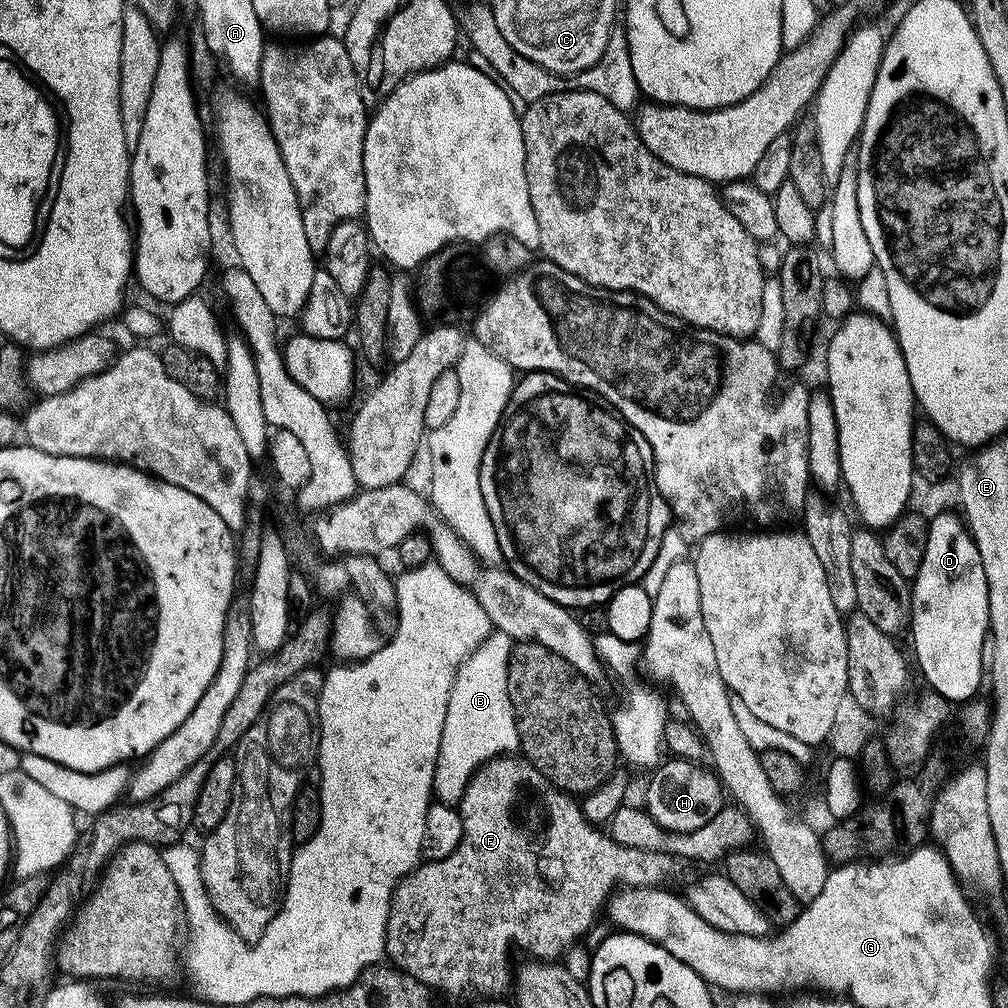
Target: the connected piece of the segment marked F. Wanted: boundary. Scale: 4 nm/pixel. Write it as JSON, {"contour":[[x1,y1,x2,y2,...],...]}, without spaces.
{"contour":[[505,754,502,756,495,756,493,760,488,760,484,763,479,770,477,770,470,779,468,779,468,785,466,790,462,794,460,803,458,805,458,811,462,817,462,842,458,846,458,850,454,850,454,854,450,854,446,858,441,860,430,860,424,863,421,863,415,870,411,872,408,876,404,877,396,886,396,891,392,893,392,905,390,906,390,914,388,915,388,937,386,938,386,946,384,951,386,953,387,959,391,961,395,967,399,968,400,971,410,974,418,982,422,982,426,985,429,990,433,993,439,994,439,992,445,992,448,996,480,996,479,998,500,998,503,997,503,992,513,987,514,984,514,972,510,967,508,969,508,951,511,950,512,944,517,944,524,952,529,952,527,955,529,957,535,958,541,962,552,962,557,958,563,957,565,953,575,945,577,942,583,941,583,936,591,930,592,927,596,924,596,919,599,916,602,916,602,913,605,911,606,905,610,897,619,889,621,886,626,888,659,888,661,886,668,886,671,880,676,880,680,875,683,874,684,868,686,868,685,861,666,854,665,852,651,852,650,850,634,850,630,846,622,846,614,842,611,836,608,835,607,831,601,830,599,827,593,826,590,824,581,812,581,805,577,803,575,799,569,793,561,792,560,789,555,788,554,785,548,781,544,775,541,774,536,767,530,763,530,761,525,760,523,755,520,754]]}

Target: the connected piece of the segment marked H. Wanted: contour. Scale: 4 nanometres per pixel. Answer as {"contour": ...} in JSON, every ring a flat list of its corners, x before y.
{"contour":[[677,758,667,760,651,773,653,776,646,788,645,811,668,832,689,833,690,830,706,826,724,807,724,791,719,777,713,771,701,770,701,765,693,761]]}

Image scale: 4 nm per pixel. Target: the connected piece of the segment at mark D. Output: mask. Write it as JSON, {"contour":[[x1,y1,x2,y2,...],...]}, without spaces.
{"contour":[[951,511,943,512,930,520,926,550,920,563,915,580,911,581,912,615,910,633,912,632,912,652,916,655,916,664,929,684,931,691,941,701,970,701,977,695,980,679,986,676,986,645,990,640,988,615,990,598,986,586,986,570,982,570,982,558,978,546,972,541,965,521]]}

